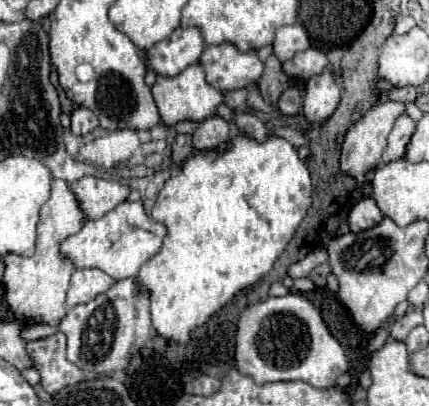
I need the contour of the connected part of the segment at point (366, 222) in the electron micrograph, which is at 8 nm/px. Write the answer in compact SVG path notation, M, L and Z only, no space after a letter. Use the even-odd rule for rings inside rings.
M367 197L367 199L361 199L351 209L351 213L347 217L347 223L349 223L349 229L353 233L359 233L359 231L365 231L365 229L375 227L381 219L383 219L381 209L377 207L377 203L371 197Z

